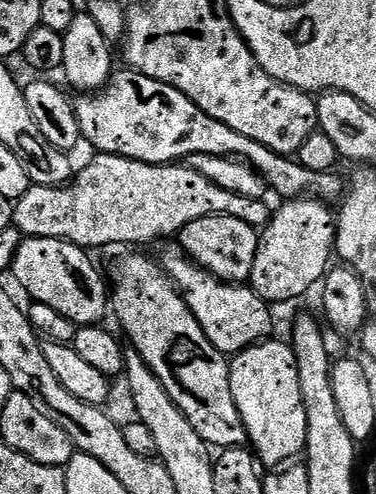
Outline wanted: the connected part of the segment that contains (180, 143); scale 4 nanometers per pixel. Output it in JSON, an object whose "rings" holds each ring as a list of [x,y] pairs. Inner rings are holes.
{"rings":[[[118,71],[100,92],[81,94],[75,100],[77,121],[81,127],[84,143],[97,148],[93,150],[98,153],[107,156],[126,156],[148,164],[172,164],[184,161],[195,154],[227,156],[243,160],[252,166],[265,180],[266,185],[272,191],[274,188],[285,200],[300,200],[306,196],[310,200],[320,200],[323,204],[332,205],[342,199],[347,184],[344,179],[340,180],[337,177],[336,171],[307,170],[307,166],[300,164],[296,158],[275,154],[275,150],[267,150],[267,146],[255,142],[255,138],[247,138],[244,134],[231,130],[231,126],[223,126],[223,122],[212,120],[203,110],[199,110],[199,106],[195,106],[195,102],[191,102],[191,98],[187,98],[187,94],[175,90],[175,86],[167,86],[155,78],[147,78],[141,72],[124,71]]]}

